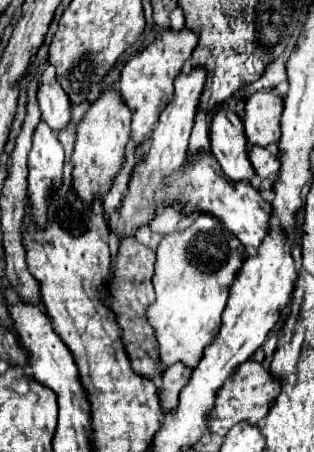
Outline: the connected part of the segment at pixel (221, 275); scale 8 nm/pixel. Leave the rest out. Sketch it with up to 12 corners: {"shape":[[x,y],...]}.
{"shape":[[184,216],[158,244],[146,316],[174,410],[222,326],[246,248]]}

